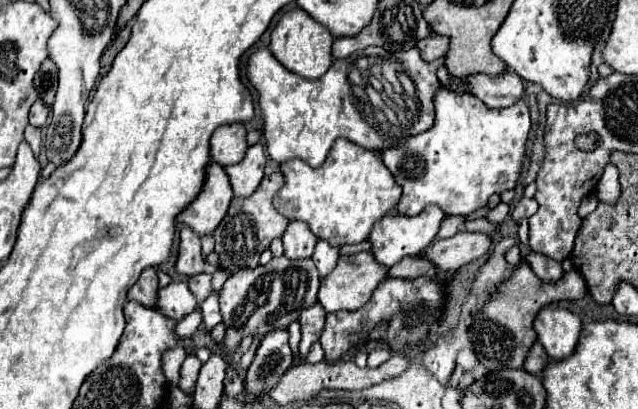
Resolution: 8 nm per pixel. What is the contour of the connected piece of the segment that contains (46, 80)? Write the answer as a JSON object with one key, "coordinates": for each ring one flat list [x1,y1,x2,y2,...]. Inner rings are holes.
{"coordinates":[[46,59,34,77,34,87,38,91,38,99,42,99,48,107,54,103,56,85,58,85,58,69,50,59]]}

